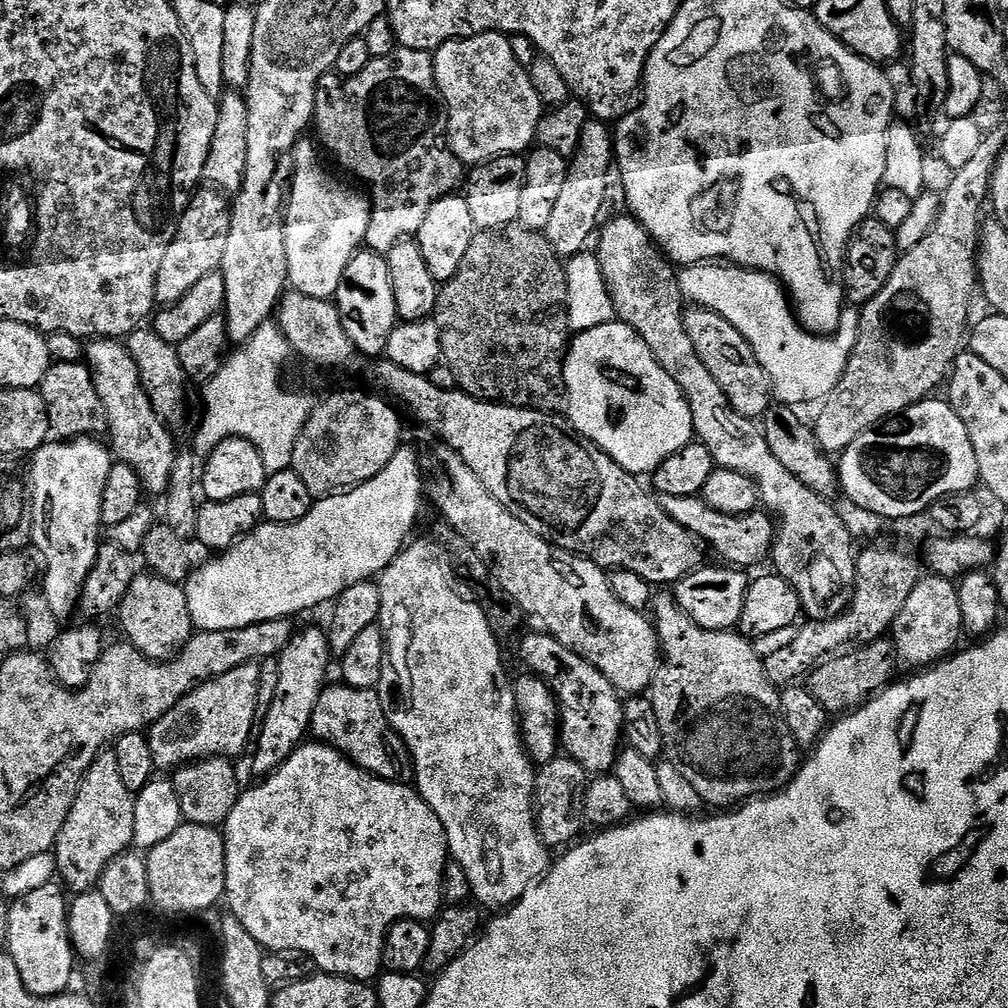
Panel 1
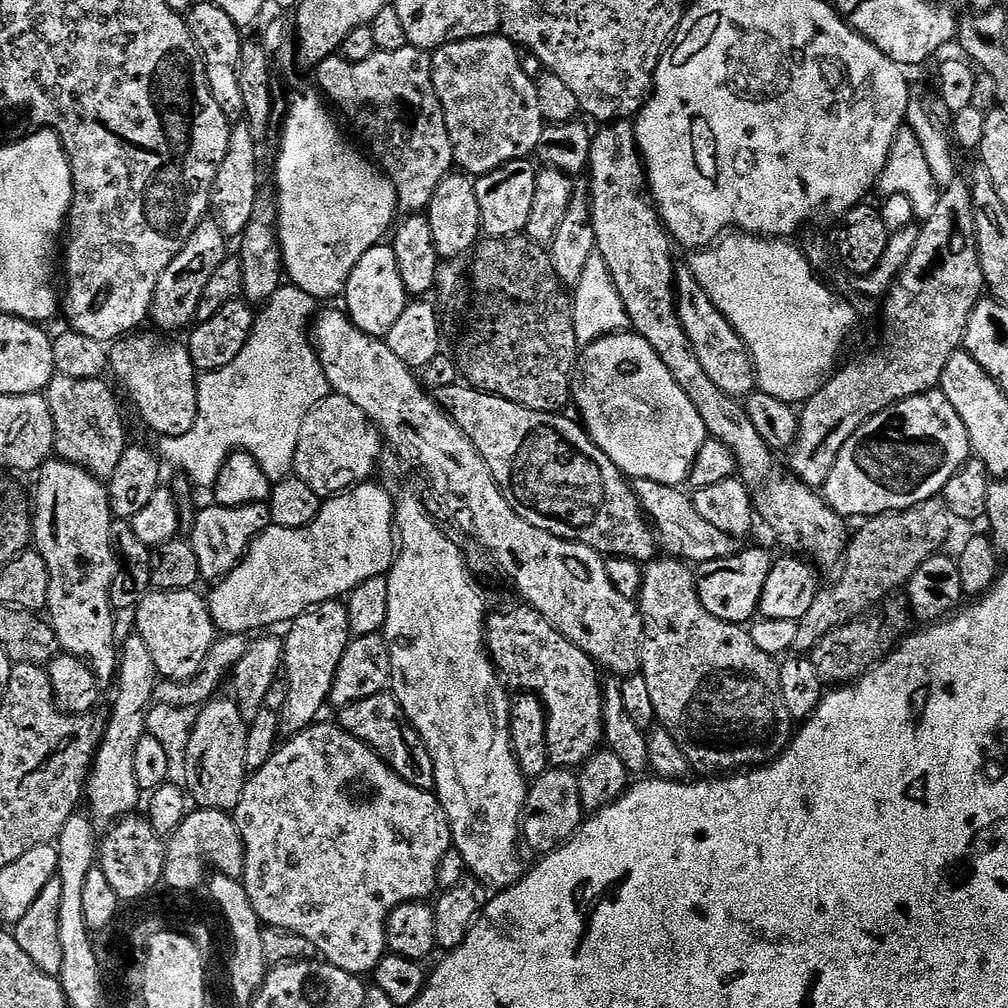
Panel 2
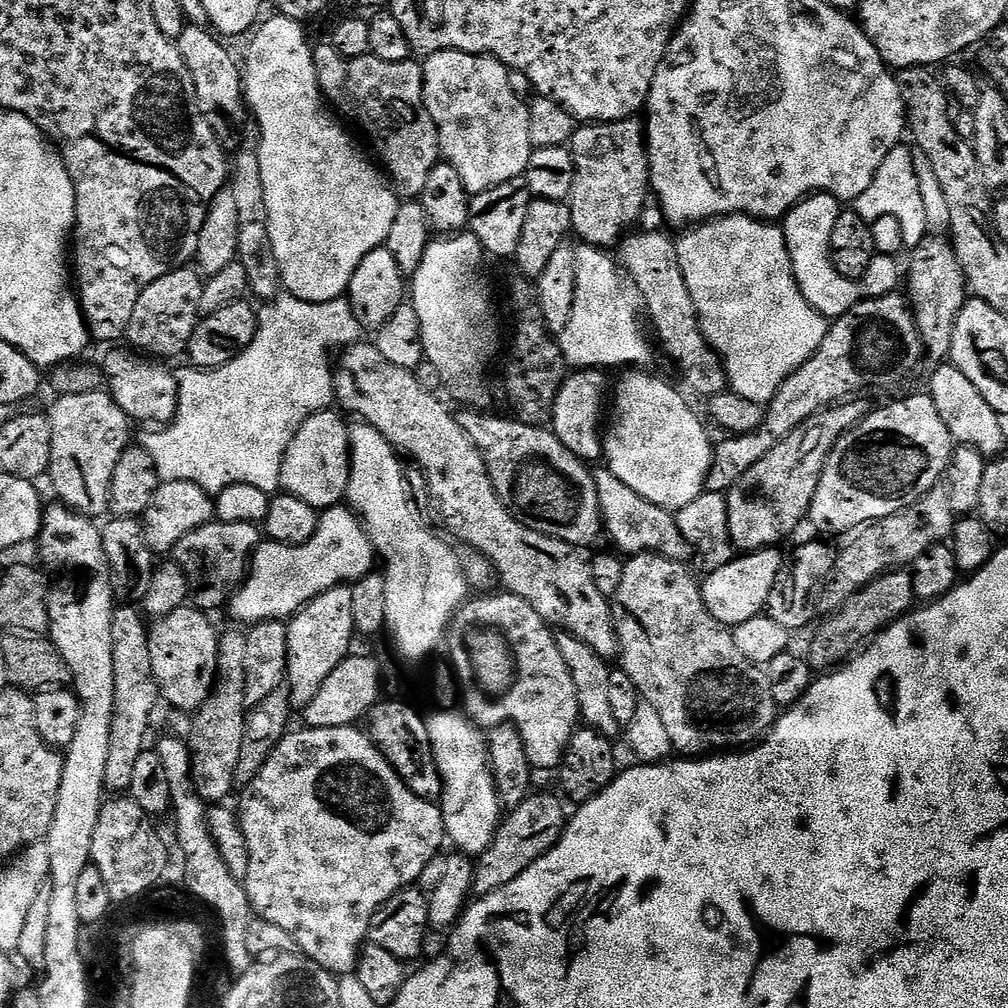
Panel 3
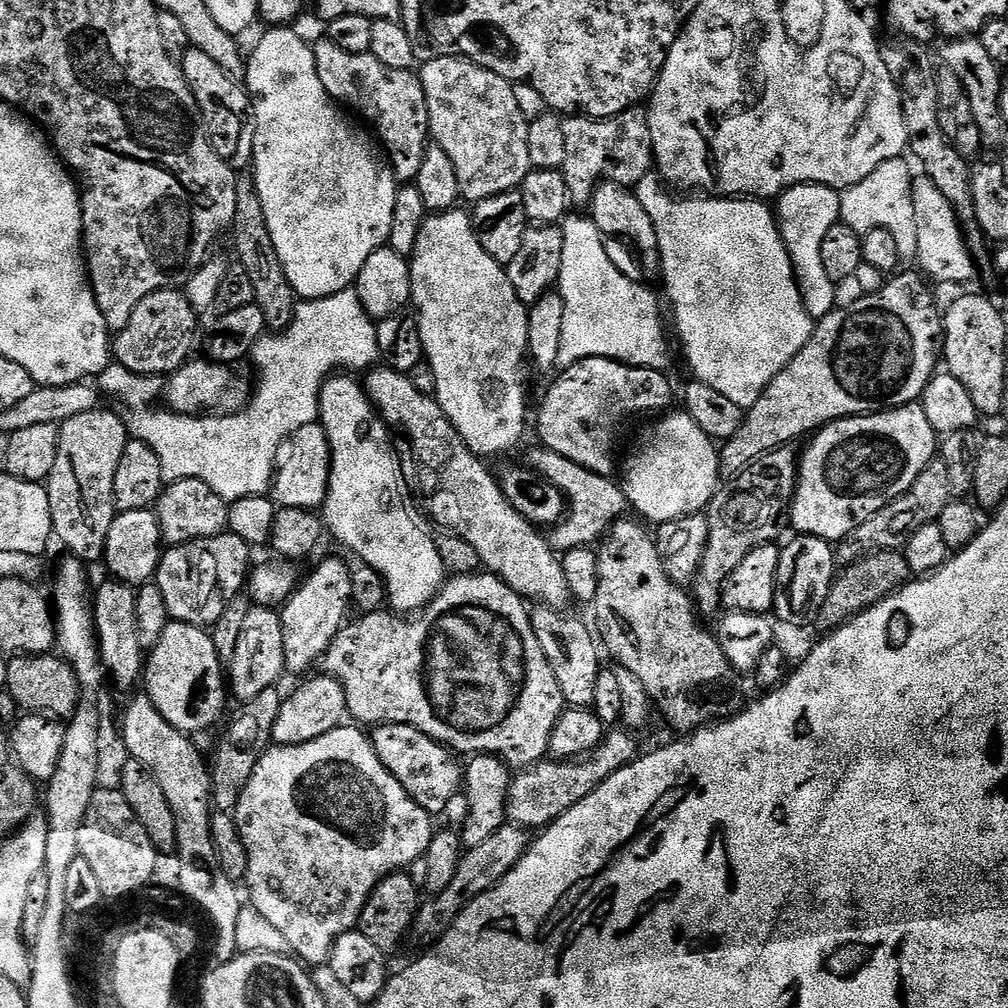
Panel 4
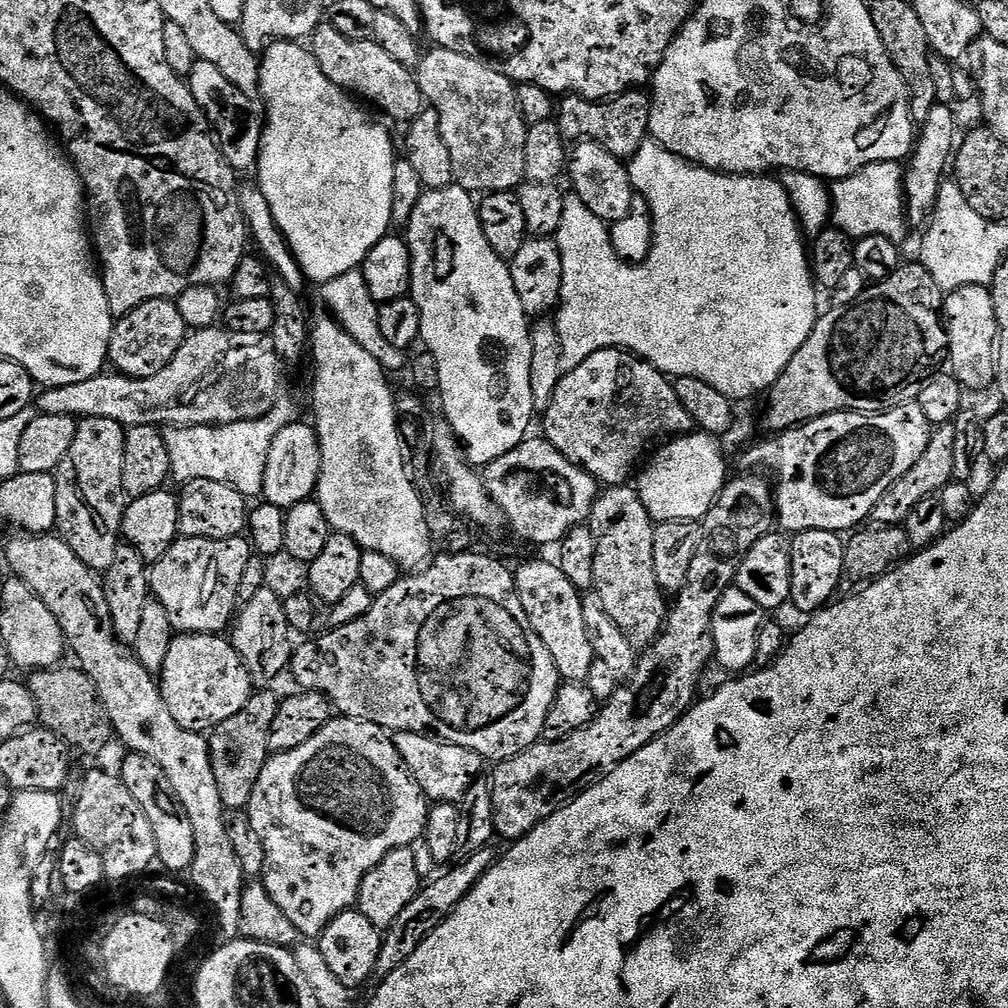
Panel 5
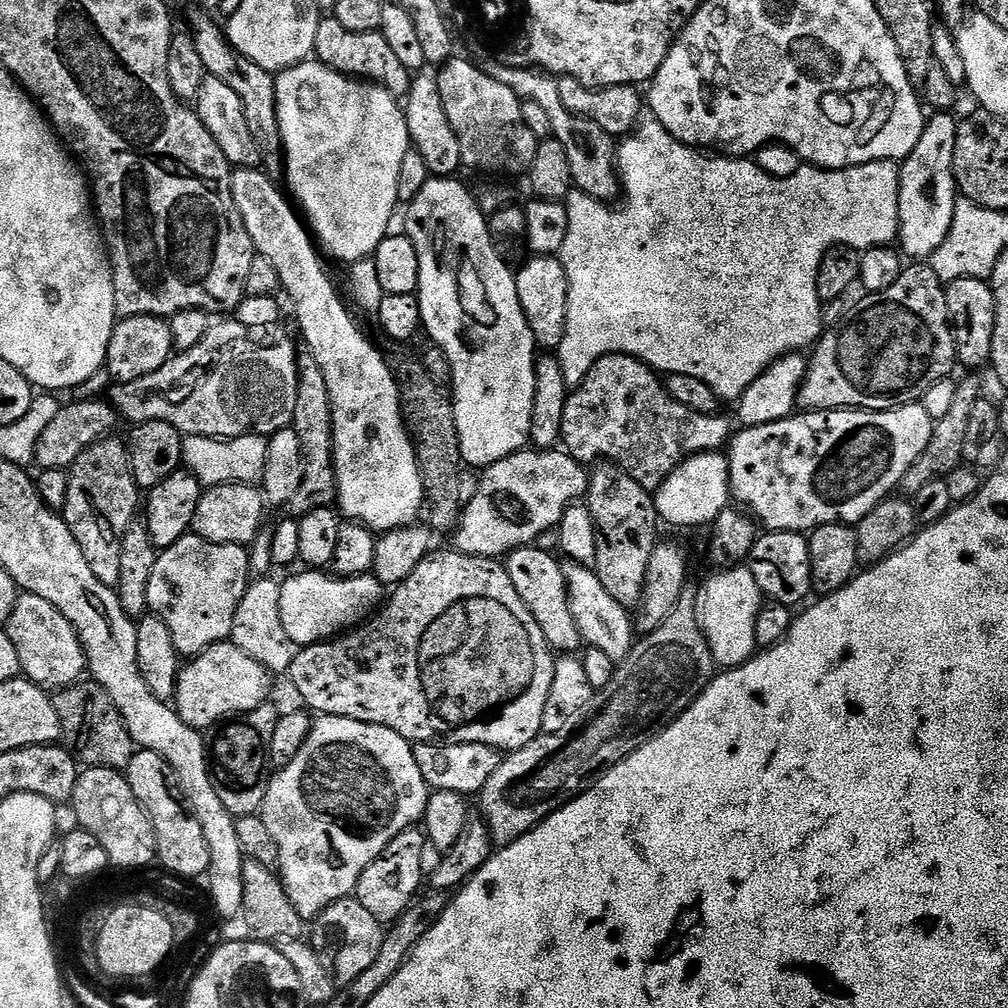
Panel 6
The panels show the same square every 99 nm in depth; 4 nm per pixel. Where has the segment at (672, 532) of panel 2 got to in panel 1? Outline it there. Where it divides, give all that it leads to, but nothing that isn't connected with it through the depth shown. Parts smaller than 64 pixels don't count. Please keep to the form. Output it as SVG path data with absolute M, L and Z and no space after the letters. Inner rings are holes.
M666 496L662 500L666 514L682 527L695 533L709 549L713 548L721 556L723 563L741 570L752 570L755 564L767 561L770 556L770 545L774 540L774 532L768 529L770 516L767 511L747 512L744 516L731 516L722 510L716 510L700 496Z

